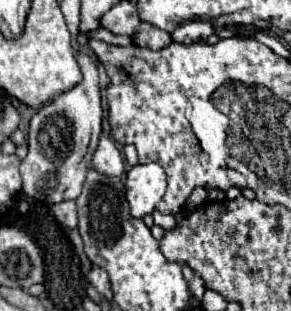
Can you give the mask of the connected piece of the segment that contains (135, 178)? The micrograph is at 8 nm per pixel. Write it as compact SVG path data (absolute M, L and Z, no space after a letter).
M156 162L132 166L126 172L126 198L130 202L130 214L134 218L144 218L152 214L156 204L162 200L166 190L164 168Z

